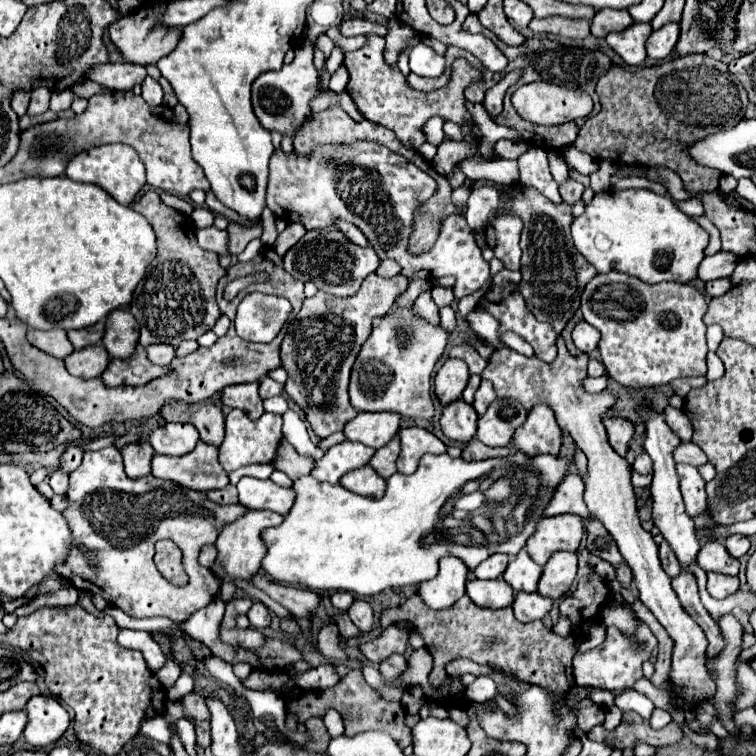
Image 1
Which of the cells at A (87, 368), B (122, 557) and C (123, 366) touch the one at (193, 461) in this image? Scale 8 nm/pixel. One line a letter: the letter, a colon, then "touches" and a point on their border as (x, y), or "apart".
A: apart
B: touches (177, 483)
C: apart

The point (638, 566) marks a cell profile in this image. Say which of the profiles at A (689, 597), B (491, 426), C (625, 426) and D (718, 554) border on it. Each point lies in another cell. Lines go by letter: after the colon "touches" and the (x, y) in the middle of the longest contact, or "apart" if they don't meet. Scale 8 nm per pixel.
A: touches (691, 617)
B: touches (514, 399)
C: touches (608, 440)
D: apart

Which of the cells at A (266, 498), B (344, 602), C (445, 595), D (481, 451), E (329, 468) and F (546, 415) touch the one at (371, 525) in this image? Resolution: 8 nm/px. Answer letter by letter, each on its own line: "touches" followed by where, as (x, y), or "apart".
A: touches (293, 502)
B: touches (345, 591)
C: touches (438, 567)
D: touches (485, 459)
E: touches (323, 481)
F: touches (536, 455)

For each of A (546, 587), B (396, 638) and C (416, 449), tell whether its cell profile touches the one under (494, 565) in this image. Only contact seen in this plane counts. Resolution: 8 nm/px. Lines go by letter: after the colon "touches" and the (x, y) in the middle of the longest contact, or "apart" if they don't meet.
A: apart
B: apart
C: apart

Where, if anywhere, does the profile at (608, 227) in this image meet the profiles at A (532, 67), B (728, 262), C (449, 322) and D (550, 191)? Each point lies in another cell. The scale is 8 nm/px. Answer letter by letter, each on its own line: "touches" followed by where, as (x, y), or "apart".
A: apart
B: touches (698, 265)
C: apart
D: apart

